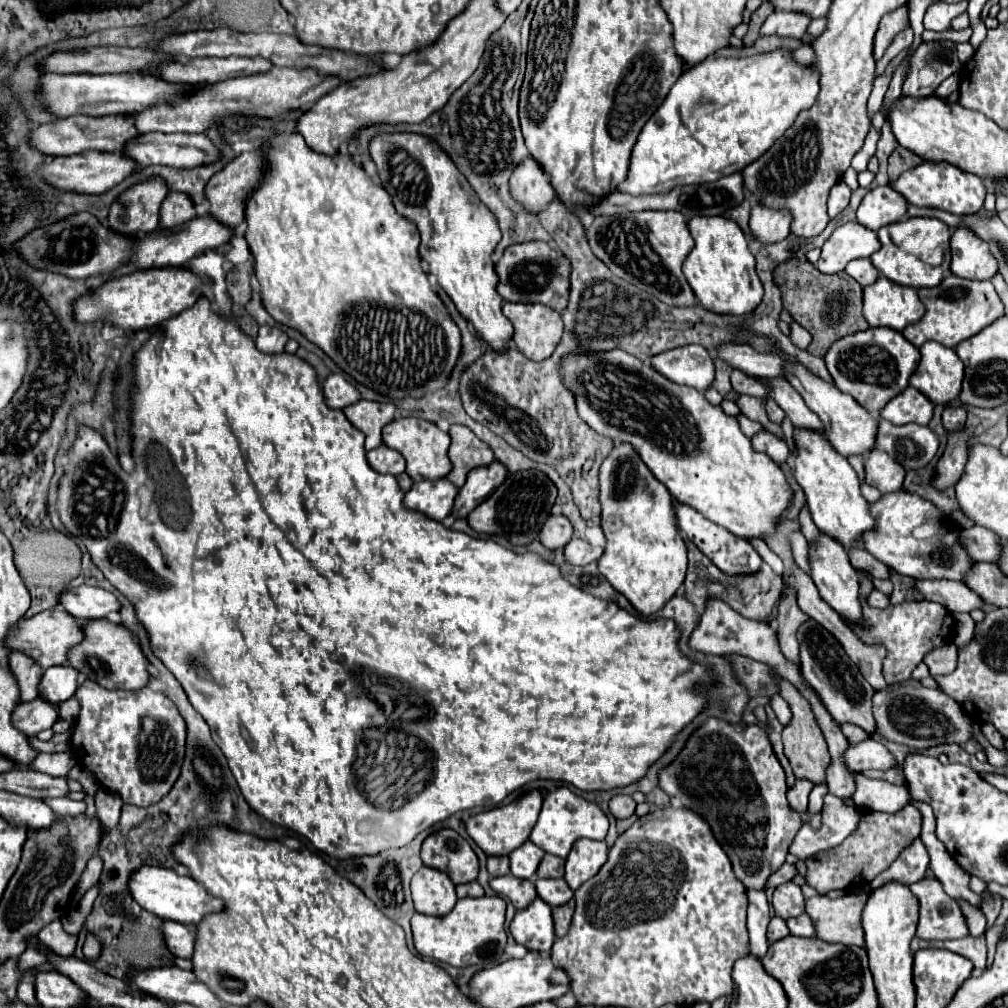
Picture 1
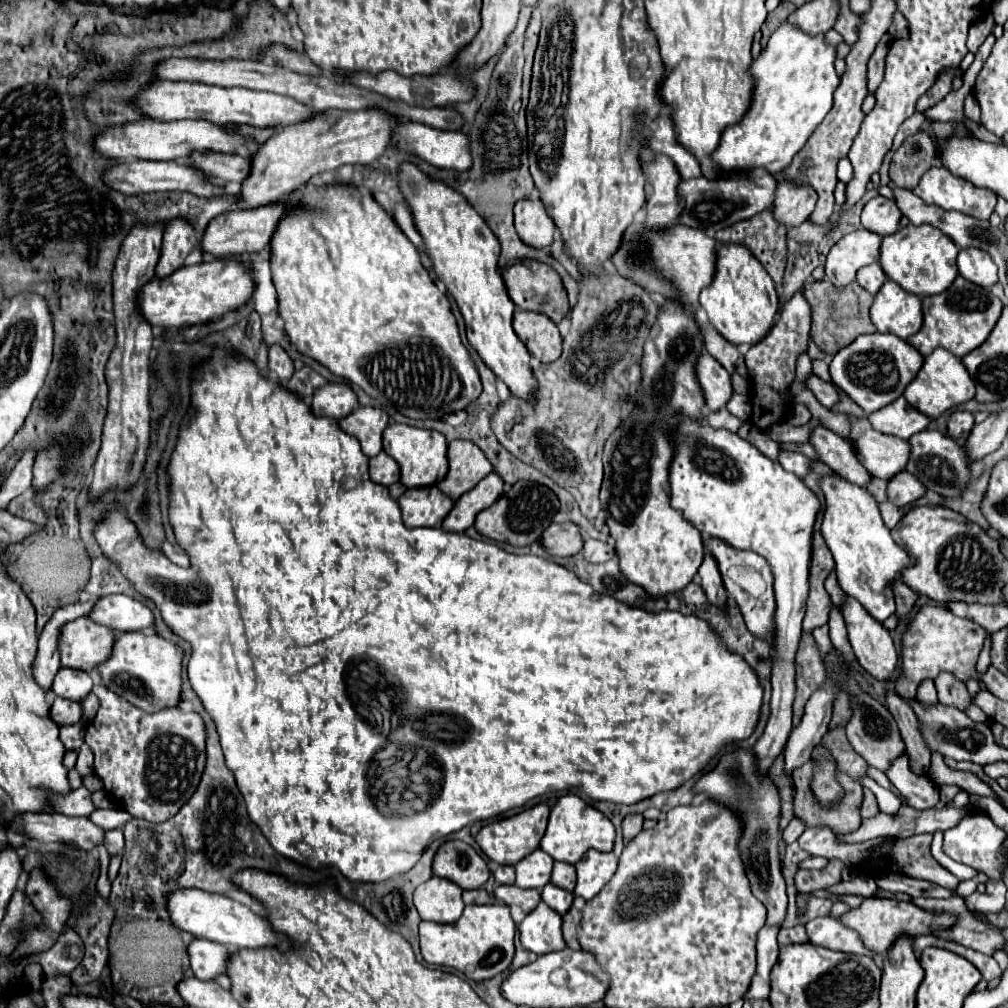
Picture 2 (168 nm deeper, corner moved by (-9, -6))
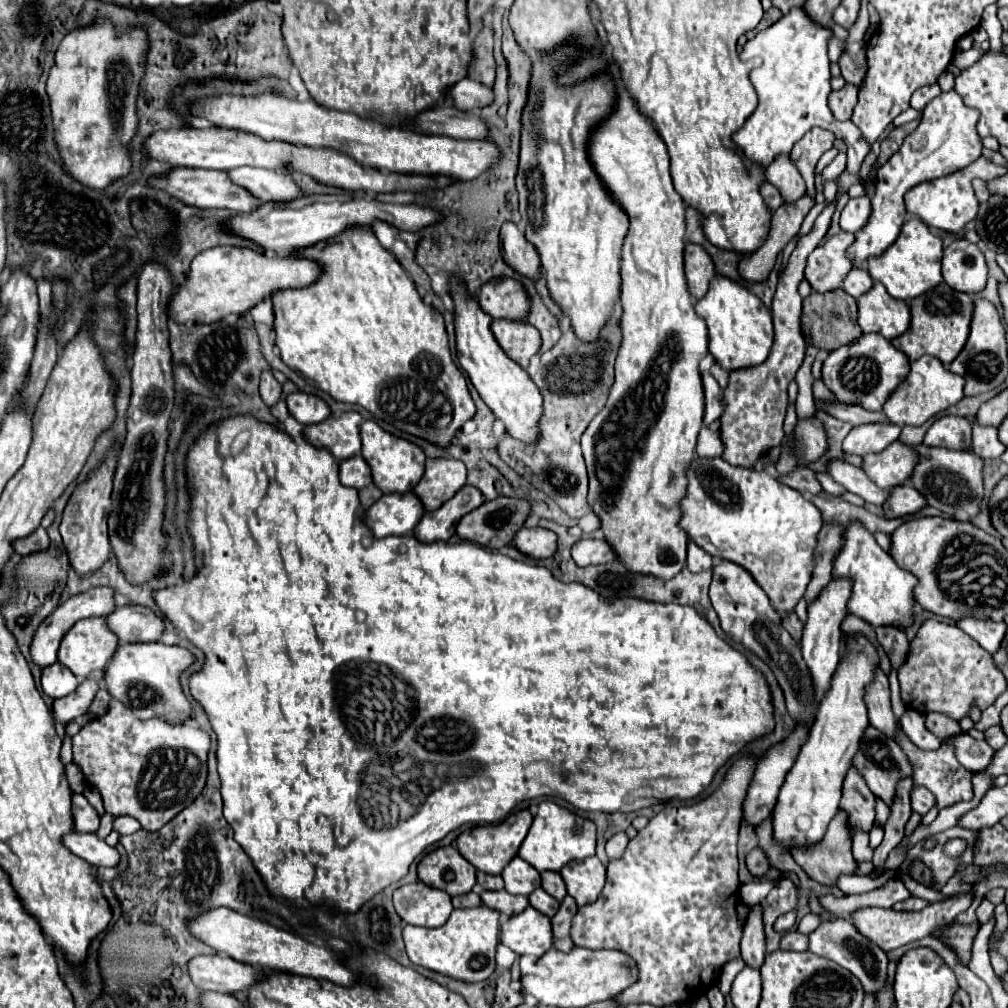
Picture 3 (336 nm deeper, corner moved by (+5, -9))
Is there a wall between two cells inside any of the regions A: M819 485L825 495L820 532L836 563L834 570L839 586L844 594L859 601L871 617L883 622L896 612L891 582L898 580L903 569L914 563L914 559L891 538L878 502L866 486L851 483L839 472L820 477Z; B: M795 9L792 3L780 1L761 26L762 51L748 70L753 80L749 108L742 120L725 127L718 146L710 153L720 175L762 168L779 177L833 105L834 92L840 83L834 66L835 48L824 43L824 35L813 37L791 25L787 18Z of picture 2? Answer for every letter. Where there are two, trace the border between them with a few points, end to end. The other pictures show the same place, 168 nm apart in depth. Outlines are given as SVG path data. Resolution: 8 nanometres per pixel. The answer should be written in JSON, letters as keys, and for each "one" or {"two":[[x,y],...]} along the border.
{"A":"one","B":{"two":[[786,21],[768,37],[763,48]]}}

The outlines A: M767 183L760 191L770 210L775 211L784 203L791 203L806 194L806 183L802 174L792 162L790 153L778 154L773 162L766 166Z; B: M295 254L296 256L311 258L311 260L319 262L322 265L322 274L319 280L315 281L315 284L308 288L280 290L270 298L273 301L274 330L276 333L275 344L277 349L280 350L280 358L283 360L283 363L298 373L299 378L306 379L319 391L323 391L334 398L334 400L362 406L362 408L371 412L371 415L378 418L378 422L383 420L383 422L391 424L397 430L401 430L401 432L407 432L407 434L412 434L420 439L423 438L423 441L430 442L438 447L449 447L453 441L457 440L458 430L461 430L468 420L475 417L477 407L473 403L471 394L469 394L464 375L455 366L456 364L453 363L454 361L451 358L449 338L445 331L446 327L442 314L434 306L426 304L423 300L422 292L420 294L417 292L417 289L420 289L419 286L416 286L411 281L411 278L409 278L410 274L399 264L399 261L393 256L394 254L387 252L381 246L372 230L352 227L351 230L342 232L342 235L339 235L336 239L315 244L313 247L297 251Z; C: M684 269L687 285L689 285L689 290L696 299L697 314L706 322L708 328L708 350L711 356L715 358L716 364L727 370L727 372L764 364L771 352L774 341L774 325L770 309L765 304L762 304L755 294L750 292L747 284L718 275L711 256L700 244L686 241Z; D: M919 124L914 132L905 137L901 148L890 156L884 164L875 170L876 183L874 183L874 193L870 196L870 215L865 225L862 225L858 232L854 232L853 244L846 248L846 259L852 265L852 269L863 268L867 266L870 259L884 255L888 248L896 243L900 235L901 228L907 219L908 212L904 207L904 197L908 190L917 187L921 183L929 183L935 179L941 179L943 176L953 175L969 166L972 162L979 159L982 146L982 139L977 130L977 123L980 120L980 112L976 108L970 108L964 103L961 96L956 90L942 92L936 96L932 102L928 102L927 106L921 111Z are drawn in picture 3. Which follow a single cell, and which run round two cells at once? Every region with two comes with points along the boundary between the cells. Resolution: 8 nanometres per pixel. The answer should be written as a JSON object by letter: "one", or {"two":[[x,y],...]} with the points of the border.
{"A":{"two":[[767,181],[776,187],[785,202]]},"B":"one","C":{"two":[[717,275],[709,283],[705,295],[696,301]]},"D":"one"}

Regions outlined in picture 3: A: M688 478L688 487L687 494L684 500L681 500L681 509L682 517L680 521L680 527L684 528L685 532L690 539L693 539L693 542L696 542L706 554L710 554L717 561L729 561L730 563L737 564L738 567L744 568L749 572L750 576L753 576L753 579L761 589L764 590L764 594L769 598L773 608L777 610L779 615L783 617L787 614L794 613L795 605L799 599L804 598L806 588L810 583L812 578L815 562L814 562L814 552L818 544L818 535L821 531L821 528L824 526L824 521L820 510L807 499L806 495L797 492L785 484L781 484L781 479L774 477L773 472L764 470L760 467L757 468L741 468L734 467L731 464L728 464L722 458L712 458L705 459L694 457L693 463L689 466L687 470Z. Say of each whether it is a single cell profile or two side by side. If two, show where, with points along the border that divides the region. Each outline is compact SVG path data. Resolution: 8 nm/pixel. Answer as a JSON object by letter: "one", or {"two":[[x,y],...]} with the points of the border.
{"A":"one"}

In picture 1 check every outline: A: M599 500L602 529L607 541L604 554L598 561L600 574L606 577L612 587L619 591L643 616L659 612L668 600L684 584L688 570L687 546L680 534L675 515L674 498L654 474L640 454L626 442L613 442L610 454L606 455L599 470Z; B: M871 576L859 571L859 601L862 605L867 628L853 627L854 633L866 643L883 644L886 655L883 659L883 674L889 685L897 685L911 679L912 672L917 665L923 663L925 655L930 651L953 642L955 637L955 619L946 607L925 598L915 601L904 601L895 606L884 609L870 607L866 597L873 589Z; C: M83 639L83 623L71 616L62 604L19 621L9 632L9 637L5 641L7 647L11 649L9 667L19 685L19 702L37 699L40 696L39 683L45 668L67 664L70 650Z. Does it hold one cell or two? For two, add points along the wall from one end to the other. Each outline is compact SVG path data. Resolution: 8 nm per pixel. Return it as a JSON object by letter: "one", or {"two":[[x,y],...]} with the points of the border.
{"A":"one","B":"one","C":{"two":[[11,651],[17,649],[25,652],[44,668]]}}

